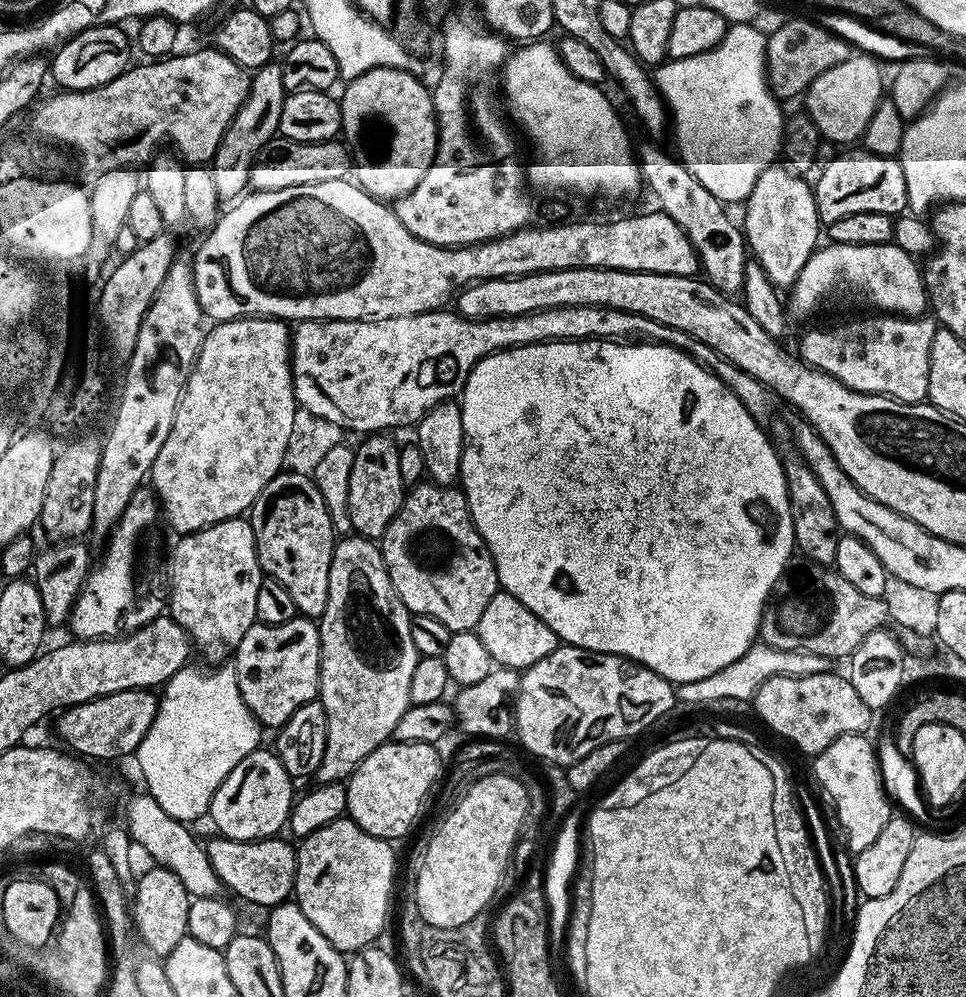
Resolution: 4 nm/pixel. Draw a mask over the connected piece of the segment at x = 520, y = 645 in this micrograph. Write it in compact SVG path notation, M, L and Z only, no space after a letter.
M499 591L490 598L486 610L482 610L482 618L478 618L474 629L478 638L482 638L482 646L490 653L493 665L501 668L515 668L523 670L534 666L534 662L542 662L558 647L554 630L534 614L527 606L522 606L518 598L514 598L506 591Z

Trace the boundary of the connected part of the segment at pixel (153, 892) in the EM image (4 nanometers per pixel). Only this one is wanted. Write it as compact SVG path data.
M149 867L149 872L135 881L134 897L130 902L135 935L145 944L153 957L163 958L188 935L188 906L190 897L186 886L169 868Z

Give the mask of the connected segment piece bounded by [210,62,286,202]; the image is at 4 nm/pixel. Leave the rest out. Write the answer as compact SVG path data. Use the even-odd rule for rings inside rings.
M279 63L267 64L251 73L246 98L234 114L230 126L222 134L220 144L210 161L214 190L220 195L221 201L235 201L249 187L248 175L256 157L279 133L285 95L282 67Z

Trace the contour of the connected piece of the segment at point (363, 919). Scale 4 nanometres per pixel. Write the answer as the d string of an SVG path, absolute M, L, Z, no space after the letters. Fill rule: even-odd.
M350 818L322 826L299 841L296 853L295 903L339 952L355 954L367 948L384 928L392 904L396 852L391 843L366 834Z

